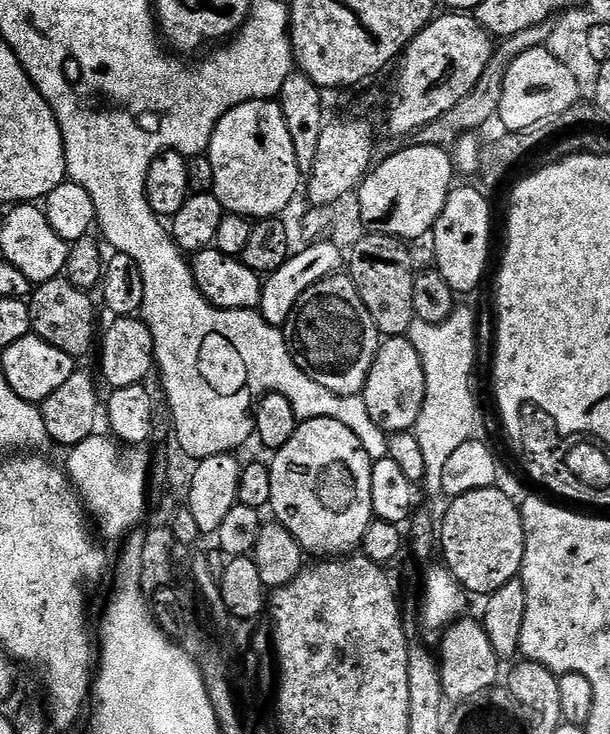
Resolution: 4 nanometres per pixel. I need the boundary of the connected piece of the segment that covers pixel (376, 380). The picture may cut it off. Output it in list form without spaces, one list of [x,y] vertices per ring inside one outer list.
[[[390,336],[381,343],[362,395],[370,418],[385,434],[413,431],[426,398],[426,374],[407,336]]]

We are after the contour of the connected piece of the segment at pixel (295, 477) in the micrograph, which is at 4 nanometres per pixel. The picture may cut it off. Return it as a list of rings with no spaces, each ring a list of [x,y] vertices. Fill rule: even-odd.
[[[314,418],[297,423],[293,436],[274,452],[272,462],[270,462],[270,511],[272,510],[275,523],[281,524],[285,530],[299,542],[300,547],[304,549],[309,557],[320,556],[316,558],[344,558],[349,554],[355,553],[361,547],[367,528],[374,521],[372,514],[372,495],[370,494],[370,482],[372,481],[373,459],[362,450],[362,442],[358,442],[355,436],[342,422],[334,422],[334,418]]]

